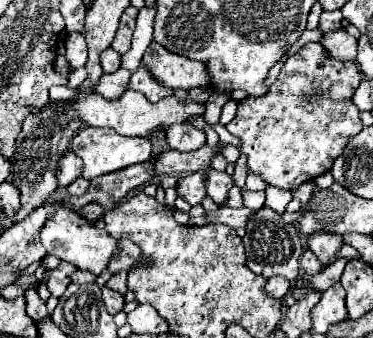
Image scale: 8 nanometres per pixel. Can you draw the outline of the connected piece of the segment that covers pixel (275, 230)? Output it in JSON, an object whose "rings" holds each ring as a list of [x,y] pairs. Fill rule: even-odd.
{"rings":[[[262,207],[262,209],[254,211],[254,215],[246,223],[246,235],[242,237],[242,241],[246,247],[248,267],[256,275],[264,275],[264,277],[282,275],[288,281],[296,281],[296,277],[300,273],[300,257],[302,257],[304,247],[302,247],[298,227],[284,223],[280,213],[276,213],[270,207]]]}

